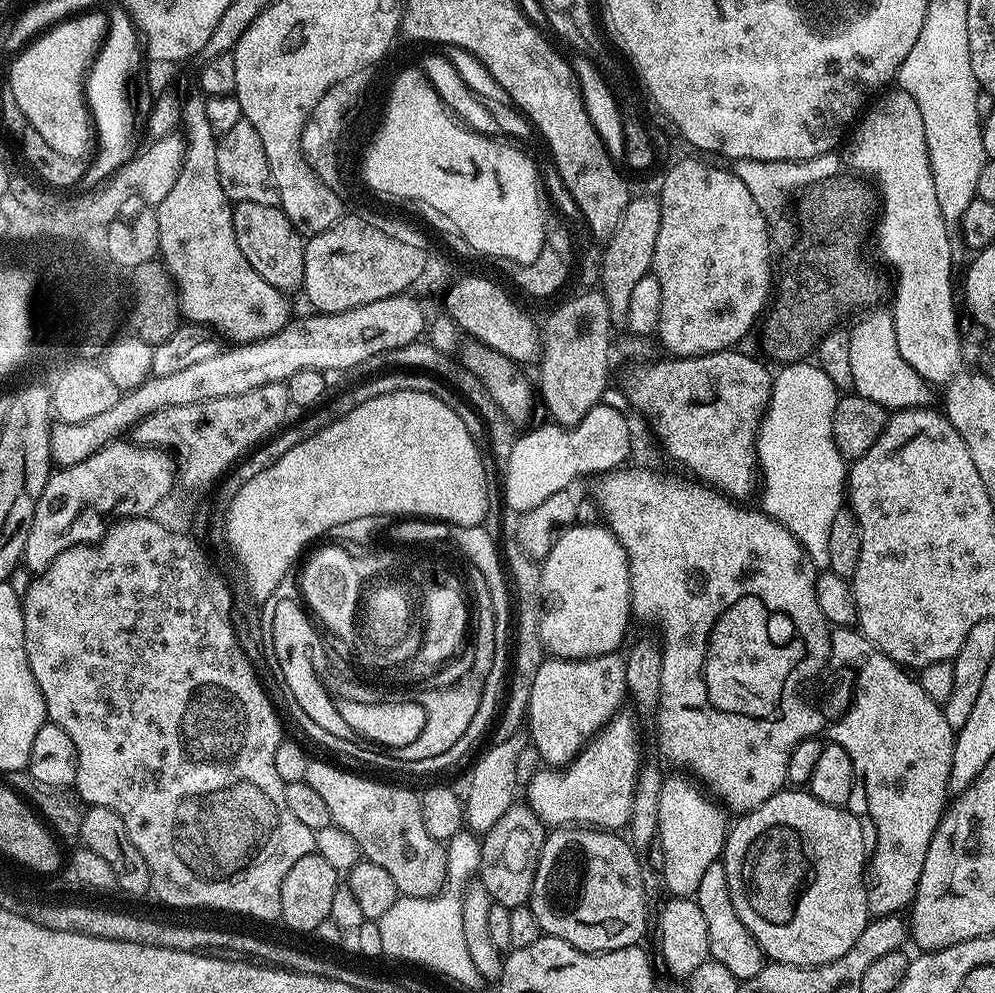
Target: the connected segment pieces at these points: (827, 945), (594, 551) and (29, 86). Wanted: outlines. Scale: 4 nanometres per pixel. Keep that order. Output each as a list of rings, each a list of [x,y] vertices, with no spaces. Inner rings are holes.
[[[781,790],[775,792],[770,798],[766,798],[762,806],[743,813],[737,819],[740,821],[737,824],[735,821],[729,827],[728,836],[724,840],[722,863],[726,870],[726,882],[730,886],[730,902],[734,902],[734,910],[738,910],[738,918],[742,918],[746,930],[754,934],[758,946],[764,951],[769,961],[778,964],[793,964],[799,968],[813,968],[819,964],[829,964],[842,958],[842,954],[846,954],[846,950],[850,950],[850,946],[858,942],[858,934],[866,930],[870,919],[866,883],[866,865],[870,859],[870,844],[869,841],[868,844],[864,841],[864,828],[860,825],[859,818],[848,811],[847,807],[835,808],[826,802],[818,802],[818,798],[814,798],[807,790]]]
[[[573,524],[564,529],[548,555],[543,557],[541,567],[541,638],[545,649],[553,657],[561,659],[588,659],[591,656],[611,656],[628,632],[628,619],[633,619],[632,586],[628,569],[628,554],[620,539],[607,526],[595,524]]]
[[[97,18],[76,20],[60,32],[52,32],[48,40],[40,40],[20,64],[16,64],[10,79],[16,84],[18,106],[22,106],[22,117],[27,127],[33,128],[46,138],[46,143],[58,150],[58,154],[87,157],[92,152],[88,145],[88,123],[83,117],[80,102],[79,75],[84,64],[92,57],[99,41],[100,26]]]

